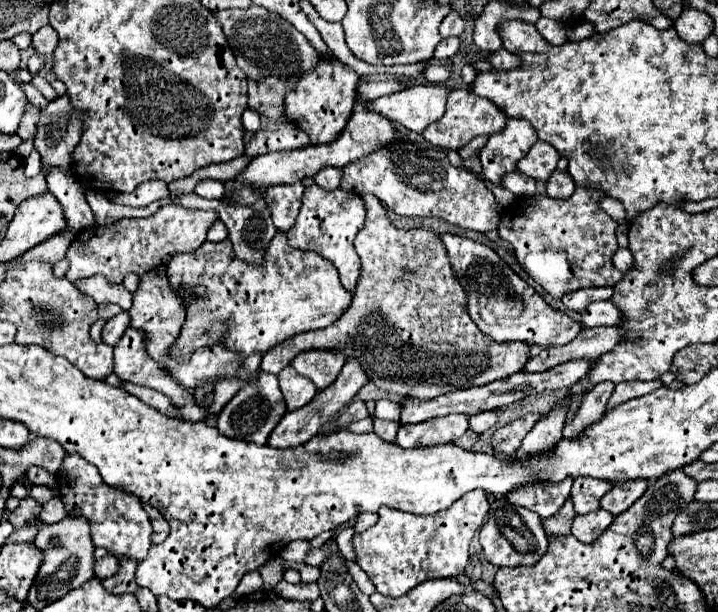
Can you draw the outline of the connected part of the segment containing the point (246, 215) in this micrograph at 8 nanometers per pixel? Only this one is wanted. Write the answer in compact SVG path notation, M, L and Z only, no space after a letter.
M187 194L187 196L179 196L177 204L187 208L199 208L199 210L215 210L219 214L219 220L223 220L229 230L229 240L233 244L233 252L237 254L237 258L261 266L261 262L265 260L265 250L277 232L277 228L271 222L271 212L263 200L255 202L253 206L235 206L235 204L223 204L221 200L205 200L197 194Z

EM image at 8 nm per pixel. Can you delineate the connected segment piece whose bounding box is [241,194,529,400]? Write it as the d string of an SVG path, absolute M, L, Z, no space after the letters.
M361 194L365 206L367 206L367 218L365 218L365 226L363 230L355 236L355 250L361 258L361 276L357 280L357 286L355 286L355 296L353 296L353 304L351 308L343 314L341 320L333 322L331 326L323 328L323 330L315 330L315 332L305 332L305 334L297 334L293 338L289 338L289 342L283 342L281 346L273 346L273 352L265 354L263 360L261 360L261 354L251 354L249 358L245 358L245 364L243 364L243 370L241 374L245 372L255 372L261 364L261 370L263 372L273 372L273 374L279 374L289 362L293 356L297 356L297 352L303 352L303 350L313 350L313 348L321 348L321 350L341 350L345 356L353 356L361 362L363 370L367 372L369 380L375 382L375 386L379 386L381 390L389 392L389 394L395 394L395 396L415 396L415 398L421 398L421 400L429 400L429 398L435 398L439 394L445 394L445 392L453 392L453 390L459 390L459 388L469 388L469 386L483 386L483 384L489 384L493 380L503 380L505 376L511 376L513 372L521 372L525 362L529 360L529 344L525 342L505 342L505 344L499 344L495 340L491 340L489 336L485 336L477 326L475 322L469 318L469 312L467 312L467 294L465 290L461 288L461 284L457 282L451 266L449 266L449 256L445 254L445 246L441 242L441 238L435 234L435 232L429 232L429 230L397 230L389 216L387 216L387 210L385 206L381 204L381 200L373 194Z

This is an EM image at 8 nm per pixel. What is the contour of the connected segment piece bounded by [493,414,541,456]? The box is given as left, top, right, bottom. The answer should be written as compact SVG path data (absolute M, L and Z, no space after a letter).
M525 414L523 418L513 420L507 426L495 430L495 434L493 434L495 452L513 456L515 450L521 446L525 434L537 424L537 420L541 420L541 414Z

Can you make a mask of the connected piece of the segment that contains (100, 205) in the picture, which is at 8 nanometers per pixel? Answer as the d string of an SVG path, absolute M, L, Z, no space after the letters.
M87 192L87 202L93 210L93 216L97 220L97 224L111 224L111 222L117 222L121 218L131 218L131 216L151 216L155 214L161 206L165 204L173 204L171 196L165 196L145 208L129 208L129 206L121 206L121 204L113 204L109 202L101 192Z

